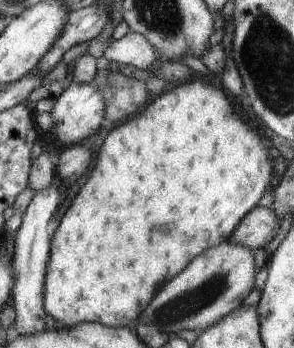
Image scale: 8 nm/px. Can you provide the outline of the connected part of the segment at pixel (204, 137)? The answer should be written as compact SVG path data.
M196 80L189 83L183 82L171 91L166 90L158 95L147 106L144 113L138 114L134 119L108 132L88 181L78 191L51 237L50 259L45 277L44 309L52 319L57 321L58 326L74 327L82 321L84 323L98 321L98 323L112 325L112 327L128 327L132 321L140 317L140 313L150 305L150 301L158 295L158 291L174 275L178 275L184 267L190 265L192 259L198 257L203 251L210 250L211 247L216 247L231 239L232 231L239 226L248 213L255 209L270 183L272 163L268 159L266 147L260 143L258 135L230 111L230 103L220 89L206 87L204 83Z

